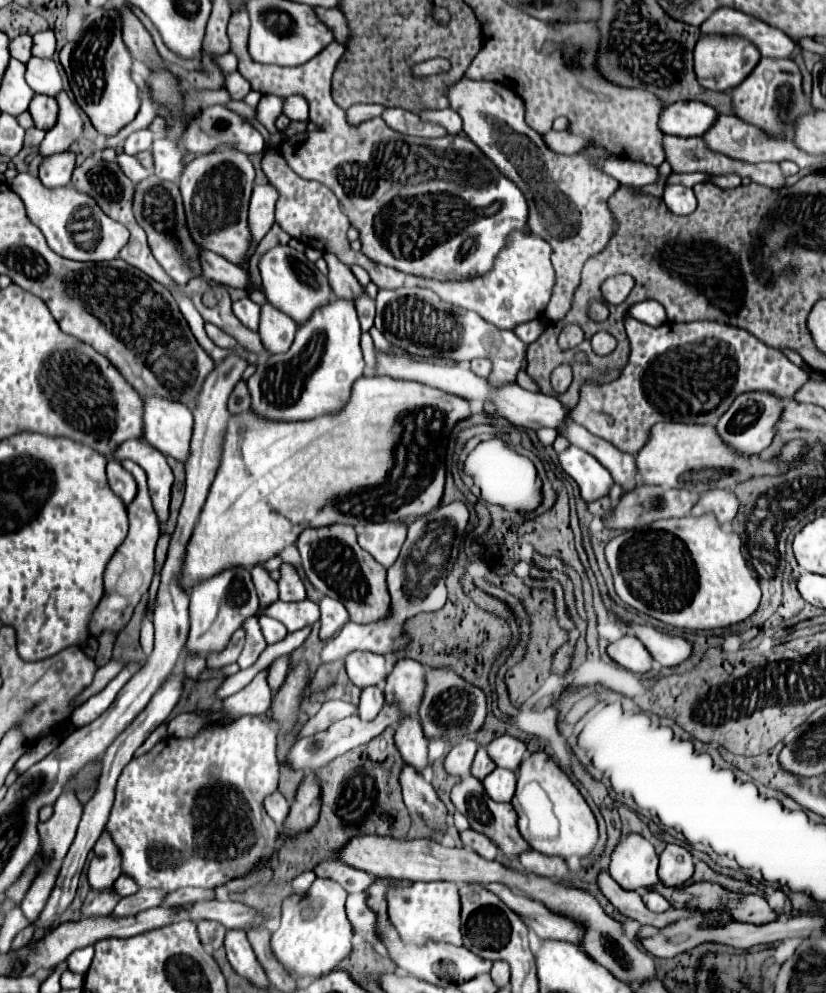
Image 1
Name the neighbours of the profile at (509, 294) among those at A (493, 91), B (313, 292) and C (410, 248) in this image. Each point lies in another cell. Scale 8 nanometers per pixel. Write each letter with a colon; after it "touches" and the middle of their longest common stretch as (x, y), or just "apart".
A: touches (553, 269)
B: apart
C: touches (474, 277)

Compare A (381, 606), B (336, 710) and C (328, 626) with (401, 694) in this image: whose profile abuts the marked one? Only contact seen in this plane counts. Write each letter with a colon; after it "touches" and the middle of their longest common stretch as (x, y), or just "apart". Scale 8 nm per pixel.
A: apart
B: apart
C: apart

